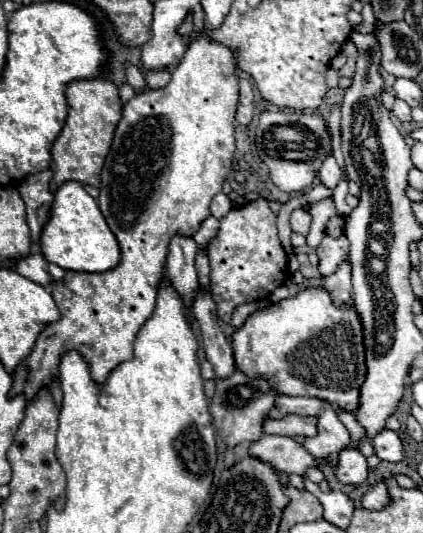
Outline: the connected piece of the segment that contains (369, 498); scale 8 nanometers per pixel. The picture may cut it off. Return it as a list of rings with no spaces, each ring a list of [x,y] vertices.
[[[378,482],[370,492],[364,494],[362,498],[362,506],[368,508],[368,510],[380,510],[388,504],[388,490],[386,490],[386,484],[384,482]]]

